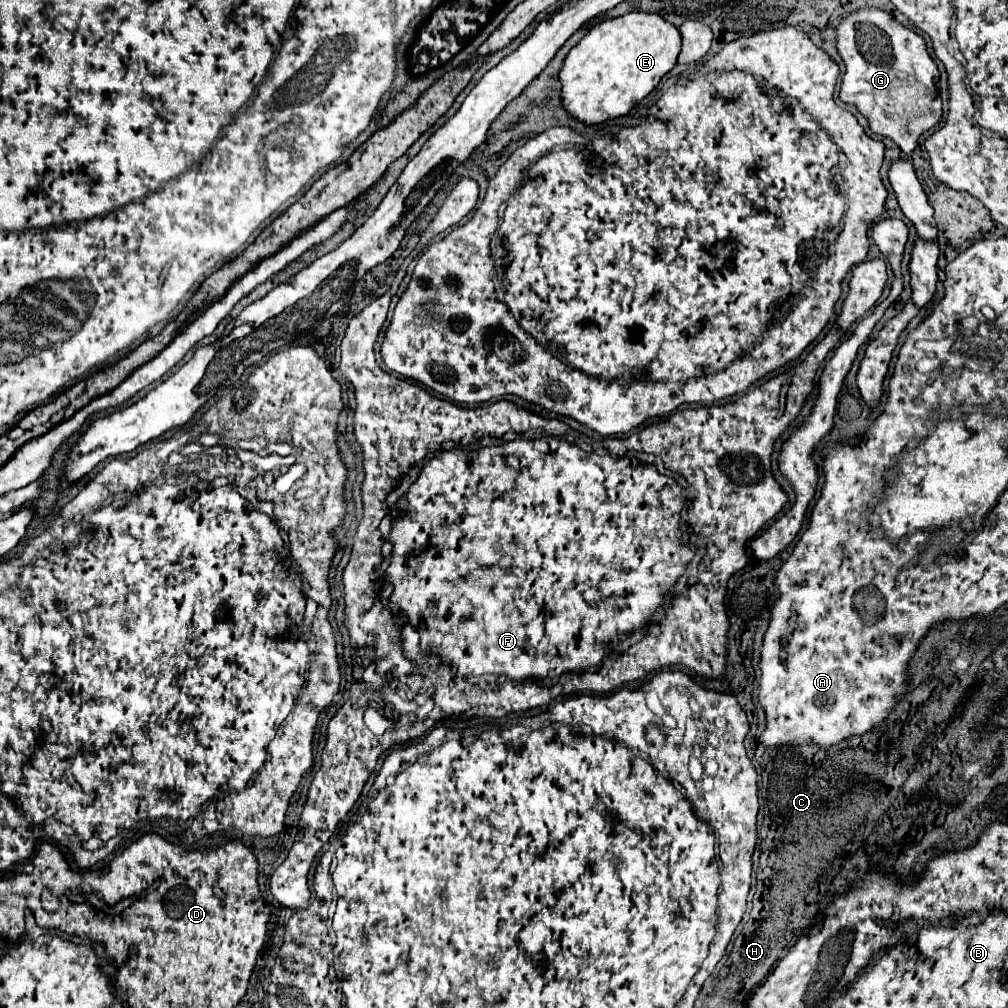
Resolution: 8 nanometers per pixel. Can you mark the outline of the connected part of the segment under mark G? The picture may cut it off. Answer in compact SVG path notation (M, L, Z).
M863 7L847 17L835 27L837 53L845 63L845 75L839 89L839 99L847 105L855 105L859 113L869 121L869 129L881 137L889 137L897 143L903 155L911 155L917 147L917 139L923 131L931 129L941 119L941 99L937 95L935 83L939 79L939 69L931 55L927 53L925 41L913 29L901 25L889 11Z

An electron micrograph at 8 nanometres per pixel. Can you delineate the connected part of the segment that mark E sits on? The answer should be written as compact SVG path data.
M633 11L597 23L569 51L559 71L563 109L585 125L599 125L627 115L673 69L679 49L681 35L677 27L655 13Z

